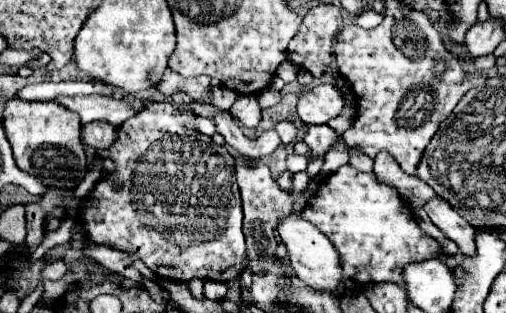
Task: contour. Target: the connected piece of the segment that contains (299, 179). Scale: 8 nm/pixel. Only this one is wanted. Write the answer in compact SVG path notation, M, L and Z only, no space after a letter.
M306 171L298 172L292 176L293 189L291 198L295 201L301 196L301 191L307 187L310 177Z

